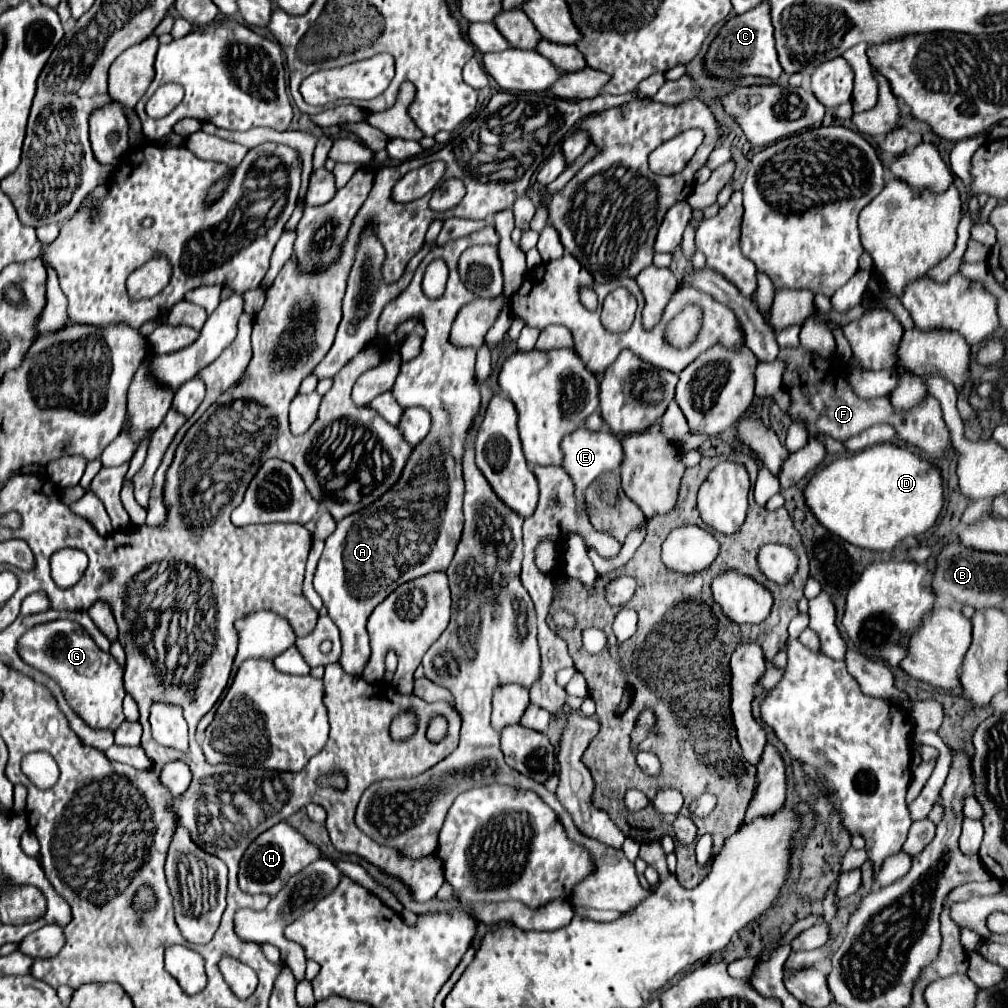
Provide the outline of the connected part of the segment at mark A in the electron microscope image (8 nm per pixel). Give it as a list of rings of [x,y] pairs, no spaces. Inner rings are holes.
[[[490,224],[482,232],[474,232],[434,248],[418,266],[410,286],[398,298],[388,302],[380,316],[380,328],[388,328],[388,324],[396,328],[410,316],[420,318],[426,326],[422,352],[414,360],[402,364],[392,394],[402,404],[416,404],[428,410],[432,416],[432,432],[426,436],[426,440],[414,446],[400,480],[394,488],[390,488],[390,492],[368,508],[338,522],[334,534],[326,538],[326,548],[314,574],[314,588],[324,600],[324,606],[328,608],[328,614],[342,636],[340,664],[348,674],[354,676],[362,674],[370,658],[366,620],[372,610],[400,584],[428,572],[446,570],[460,542],[464,526],[462,444],[464,432],[470,428],[480,410],[480,392],[474,380],[476,352],[452,346],[448,334],[460,308],[474,300],[474,294],[468,292],[460,282],[456,268],[460,254],[472,244],[496,246],[498,234],[494,226]],[[436,258],[442,258],[448,264],[450,278],[446,292],[432,300],[422,292],[422,276],[424,268]]]

